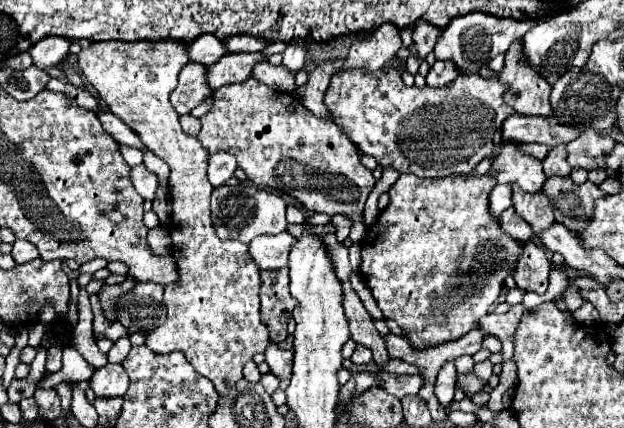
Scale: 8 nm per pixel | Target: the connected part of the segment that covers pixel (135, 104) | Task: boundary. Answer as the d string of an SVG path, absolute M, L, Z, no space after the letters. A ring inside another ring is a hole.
M160 39L160 41L100 41L92 43L84 49L84 57L80 57L84 77L90 85L98 91L98 95L108 103L110 111L120 117L152 151L156 157L168 163L170 167L170 199L172 199L172 217L170 217L170 237L172 237L172 255L178 263L180 279L174 285L164 289L164 305L168 309L168 319L164 325L156 327L148 337L146 345L154 353L172 353L180 351L192 363L192 367L208 377L216 391L222 395L234 381L242 379L242 367L250 361L256 353L262 353L268 347L268 329L260 321L260 269L250 261L246 253L246 243L242 241L222 241L216 235L216 229L210 219L210 193L212 185L206 177L206 161L208 151L200 145L196 137L190 137L182 131L178 123L178 113L172 109L168 97L174 91L178 81L180 69L188 63L186 45L174 39Z

